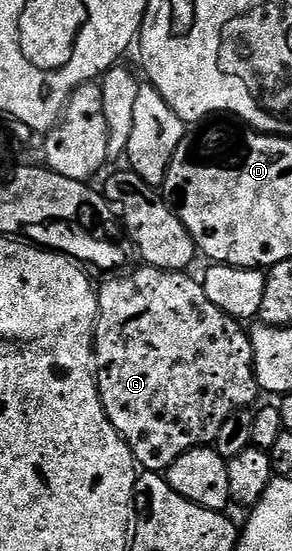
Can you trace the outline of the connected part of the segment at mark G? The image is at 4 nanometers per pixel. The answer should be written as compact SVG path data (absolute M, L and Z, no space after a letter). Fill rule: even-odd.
M142 268L99 285L93 359L97 390L111 427L119 431L144 472L164 474L179 455L212 446L219 427L227 423L231 414L250 408L252 401L259 397L259 390L246 326L219 311L207 299L207 291L203 291L196 276L188 277L190 274L185 271Z

